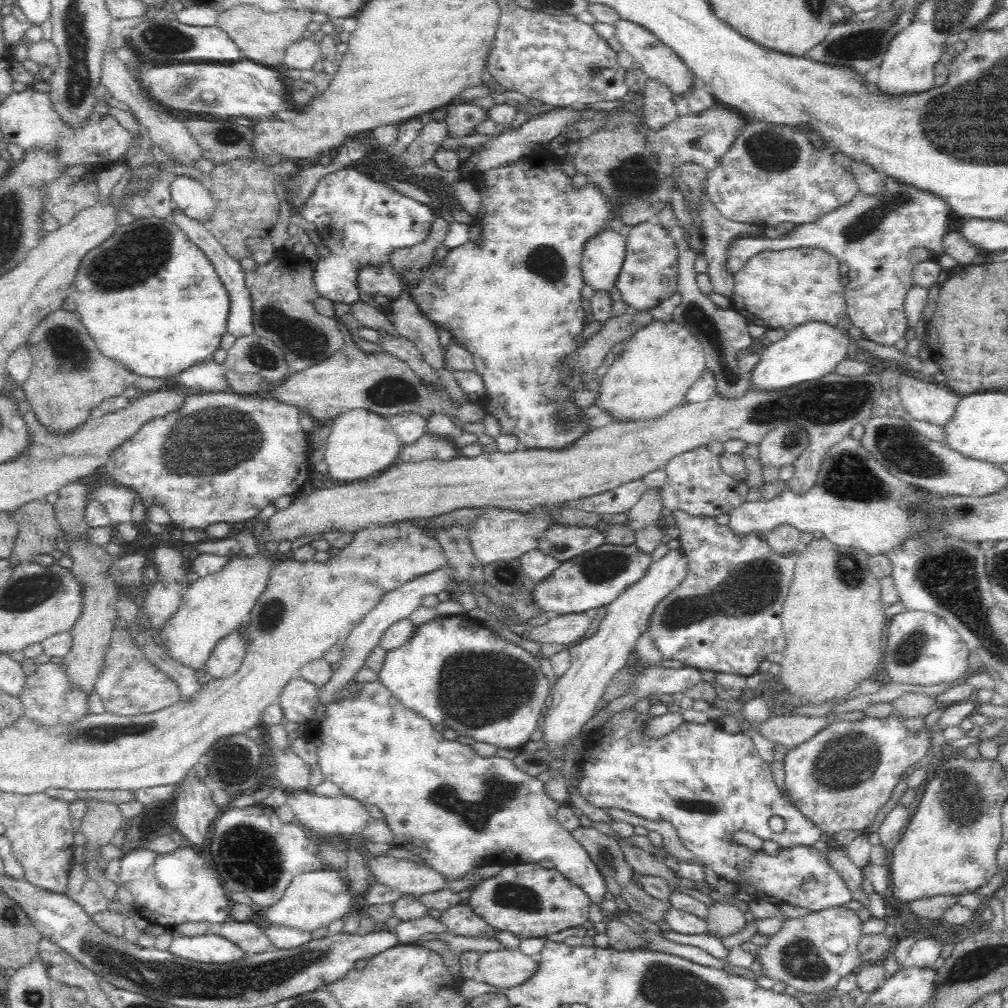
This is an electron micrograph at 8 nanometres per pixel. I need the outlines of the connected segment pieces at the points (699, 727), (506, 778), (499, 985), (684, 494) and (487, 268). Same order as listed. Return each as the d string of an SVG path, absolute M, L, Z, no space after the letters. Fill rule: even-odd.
M624 709L602 727L602 738L583 754L583 775L577 780L578 792L586 802L599 808L616 807L656 822L670 822L680 842L696 858L698 865L710 869L718 878L734 883L738 889L753 886L756 894L752 899L775 905L793 904L810 912L842 906L853 899L848 884L830 865L826 854L812 847L823 833L778 790L770 765L760 758L752 739L745 732L730 734L715 721L705 724L685 721L674 732L648 740L640 733L640 726L646 718L647 712L639 714L632 709ZM773 816L779 816L786 822L783 832L771 830L768 821ZM739 831L750 832L762 841L773 840L780 848L774 856L763 849L752 851L734 843L732 834Z
M380 680L370 683L360 683L361 690L357 697L353 699L344 699L343 701L332 701L328 705L320 704L315 714L316 722L307 724L310 731L306 732L307 736L316 743L317 765L320 767L323 780L329 780L336 784L345 797L351 797L358 801L366 801L382 811L384 822L391 831L393 837L390 847L403 848L410 851L423 861L425 866L436 870L447 882L456 882L464 879L464 876L474 868L483 868L489 865L498 865L502 868L509 865L519 865L520 863L540 863L541 860L551 860L554 863L555 870L562 874L568 881L572 882L584 890L592 903L601 903L604 900L606 886L602 874L598 871L596 864L593 864L586 853L586 850L574 839L569 831L566 831L557 821L557 812L561 808L561 803L554 801L548 796L545 789L545 783L537 777L530 776L513 763L512 758L506 756L480 757L470 747L470 744L460 744L454 740L444 740L441 731L434 730L432 723L426 718L420 716L417 712L411 711L404 707L398 699L384 686Z
M518 948L496 950L482 954L477 970L483 974L484 983L494 990L509 989L524 984L538 970L539 960L527 956Z
M706 444L674 456L664 466L666 482L658 488L660 503L666 514L682 511L690 516L714 518L720 514L730 514L734 508L746 502L748 487L727 476L720 465L719 456L715 456Z
M538 149L530 156L522 156L522 158L514 160L514 162L510 162L510 164L502 164L498 168L484 170L484 172L474 175L471 182L478 189L478 193L480 193L480 208L478 208L476 221L482 227L483 241L481 243L468 241L466 244L462 244L462 246L449 250L444 260L440 261L440 264L432 263L429 267L423 269L422 274L424 276L416 288L410 287L390 263L380 265L379 267L362 267L357 278L359 292L365 292L366 295L372 298L388 296L388 298L397 299L404 288L408 289L414 302L422 309L422 312L432 322L436 323L440 330L448 329L454 335L453 338L458 342L462 342L466 350L472 354L476 373L482 377L484 387L486 388L485 393L490 396L490 402L488 402L488 406L485 406L484 409L487 413L494 414L498 418L498 422L502 426L501 434L514 434L514 436L518 436L519 447L526 449L564 448L589 430L584 421L582 421L582 415L578 411L579 407L571 400L571 395L575 391L563 386L564 382L570 378L570 375L564 375L564 373L559 372L559 361L584 344L584 342L577 340L578 334L585 328L586 316L586 312L580 307L582 302L580 292L584 286L581 260L585 244L597 234L611 228L609 222L619 218L619 208L617 208L619 204L617 204L617 200L604 196L601 188L598 188L595 184L587 182L581 187L574 186L572 177L565 178L560 167L560 160L548 149Z

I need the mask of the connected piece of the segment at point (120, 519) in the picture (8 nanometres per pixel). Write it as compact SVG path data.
M100 485L88 492L86 502L96 501L102 504L110 522L128 524L135 495L132 489L120 485Z

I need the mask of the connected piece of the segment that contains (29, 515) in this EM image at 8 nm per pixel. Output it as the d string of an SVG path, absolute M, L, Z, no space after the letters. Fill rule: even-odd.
M46 499L32 500L9 514L18 527L9 558L12 568L18 562L34 563L36 556L54 550L59 522L52 503Z

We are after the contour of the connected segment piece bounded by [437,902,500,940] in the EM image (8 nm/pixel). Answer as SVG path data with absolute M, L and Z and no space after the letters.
M460 902L453 907L440 911L438 921L444 925L444 932L466 938L481 938L481 940L496 940L500 932L492 928L478 913L474 912L466 902Z

